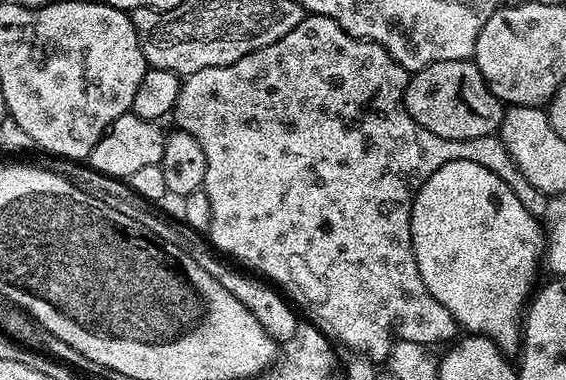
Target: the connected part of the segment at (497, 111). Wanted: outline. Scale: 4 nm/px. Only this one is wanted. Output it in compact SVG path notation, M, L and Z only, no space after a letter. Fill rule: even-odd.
M472 59L458 61L438 61L426 65L409 78L404 90L404 107L410 117L422 129L430 129L430 133L438 133L443 139L477 139L487 135L496 135L502 125L506 107L486 85L482 73L476 68Z

